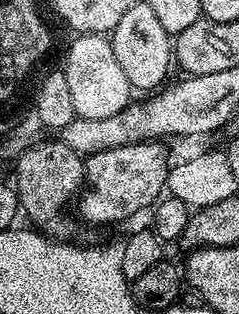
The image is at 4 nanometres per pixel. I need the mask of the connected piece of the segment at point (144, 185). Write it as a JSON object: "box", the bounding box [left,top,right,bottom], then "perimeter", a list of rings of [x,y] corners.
{"box":[76,140,172,226],"perimeter":[[[158,140],[108,148],[85,159],[86,180],[76,199],[78,214],[94,226],[122,222],[141,210],[149,211],[163,197],[162,189],[172,178],[172,162]]]}

